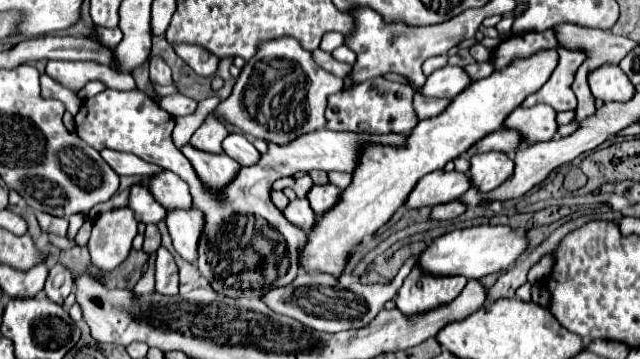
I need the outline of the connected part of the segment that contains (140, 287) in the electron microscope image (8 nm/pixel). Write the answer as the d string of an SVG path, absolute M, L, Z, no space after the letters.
M153 253L149 256L147 261L148 270L147 272L141 277L141 279L135 285L133 292L134 296L137 297L139 295L144 294L153 294L155 293L155 276L154 276L154 269L155 269L155 260L156 260L156 253Z

